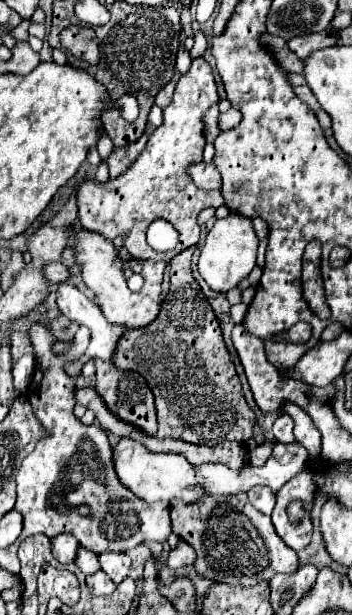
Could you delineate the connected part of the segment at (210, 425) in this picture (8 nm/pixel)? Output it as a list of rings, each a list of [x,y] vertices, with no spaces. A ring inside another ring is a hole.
[[[195,247],[175,255],[171,267],[171,287],[161,303],[161,311],[147,327],[131,329],[117,347],[115,365],[145,377],[157,405],[157,437],[175,437],[195,445],[217,445],[223,441],[249,441],[255,427],[255,411],[247,405],[241,381],[235,373],[219,321],[191,273]],[[195,311],[195,323],[191,313]]]

